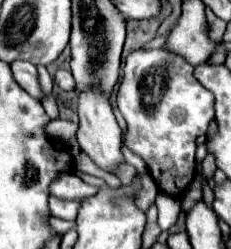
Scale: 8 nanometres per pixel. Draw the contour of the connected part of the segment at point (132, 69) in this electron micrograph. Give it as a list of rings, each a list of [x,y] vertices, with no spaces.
[[[163,48],[149,52],[135,50],[125,64],[117,108],[127,122],[127,132],[123,134],[125,146],[145,160],[159,192],[181,198],[197,172],[195,140],[197,136],[207,134],[215,114],[213,94],[195,82],[193,66],[181,56],[169,54]]]

